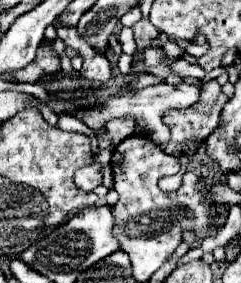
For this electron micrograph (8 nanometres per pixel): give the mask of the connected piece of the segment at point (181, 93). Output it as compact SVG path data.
M162 82L162 84L156 84L156 86L148 86L148 88L142 88L142 90L136 90L136 92L126 92L124 96L110 96L106 104L102 104L100 108L94 108L94 110L84 110L84 108L76 108L74 104L70 102L64 102L64 100L58 100L58 98L50 98L48 106L56 112L56 114L74 114L78 118L84 120L86 126L90 128L102 128L108 120L112 118L120 118L124 114L130 114L130 116L136 116L136 124L139 126L135 133L143 136L152 142L156 142L158 146L162 146L164 142L170 140L170 130L168 126L164 126L162 122L162 114L170 108L188 108L188 106L194 106L196 102L200 100L200 88L198 86L186 86L182 88L182 82L180 84L168 84L168 82Z

